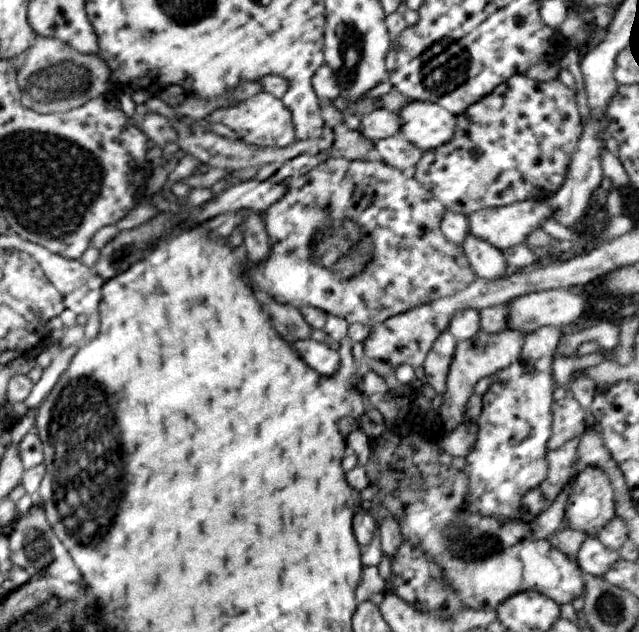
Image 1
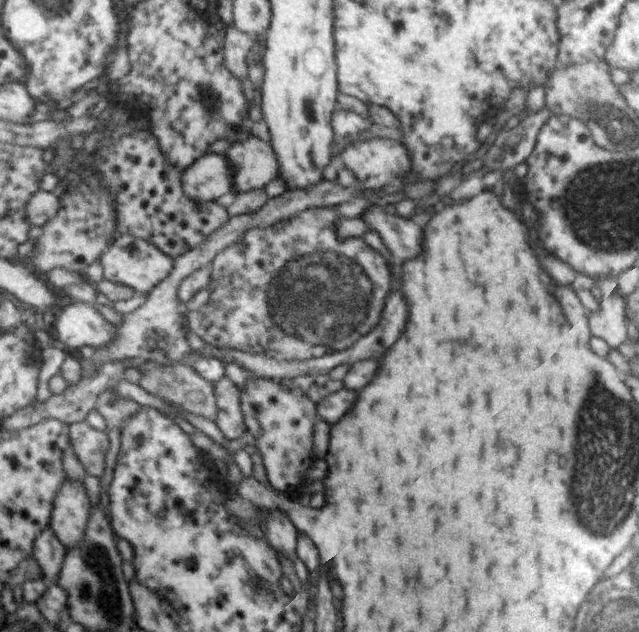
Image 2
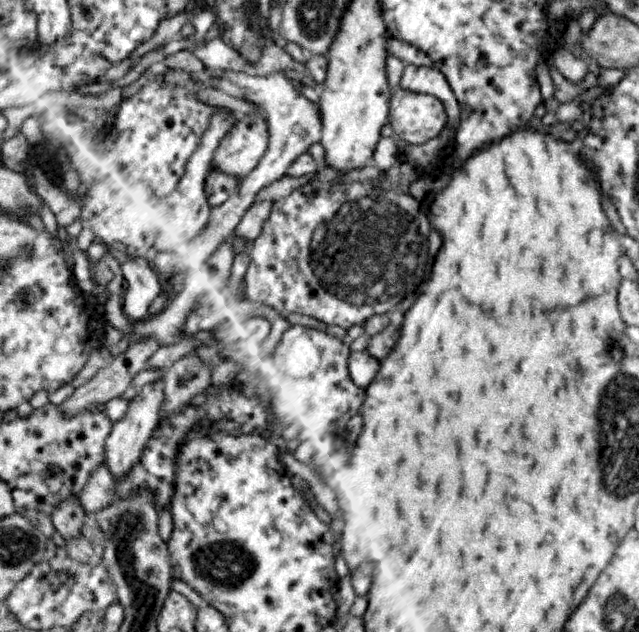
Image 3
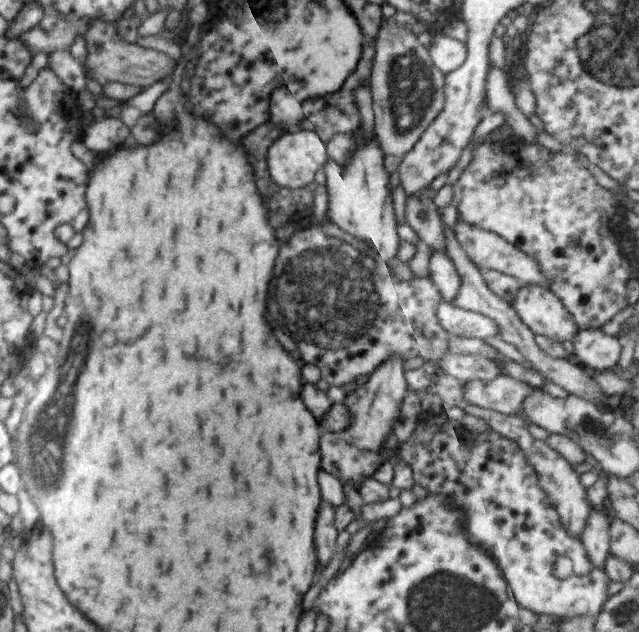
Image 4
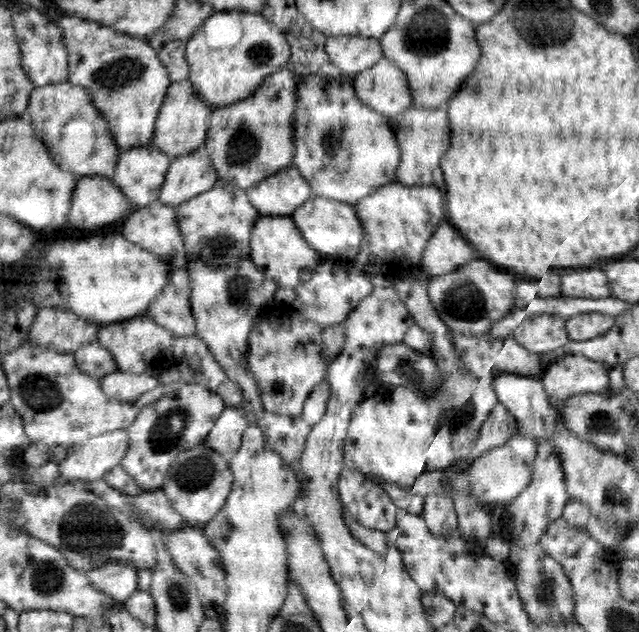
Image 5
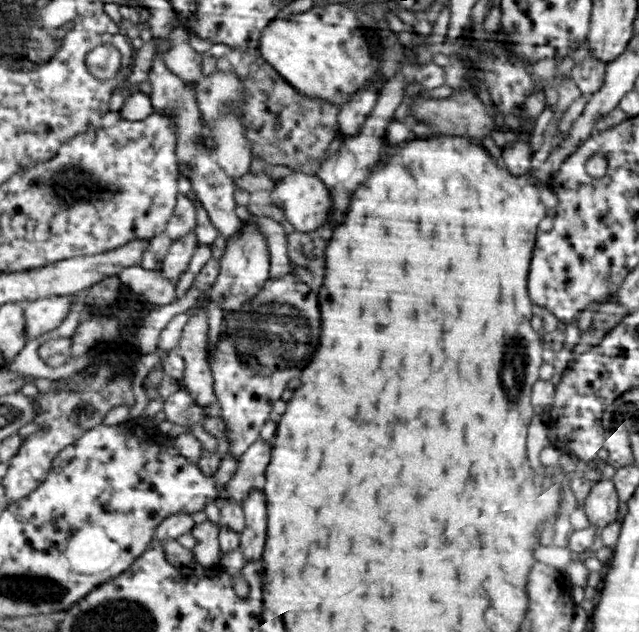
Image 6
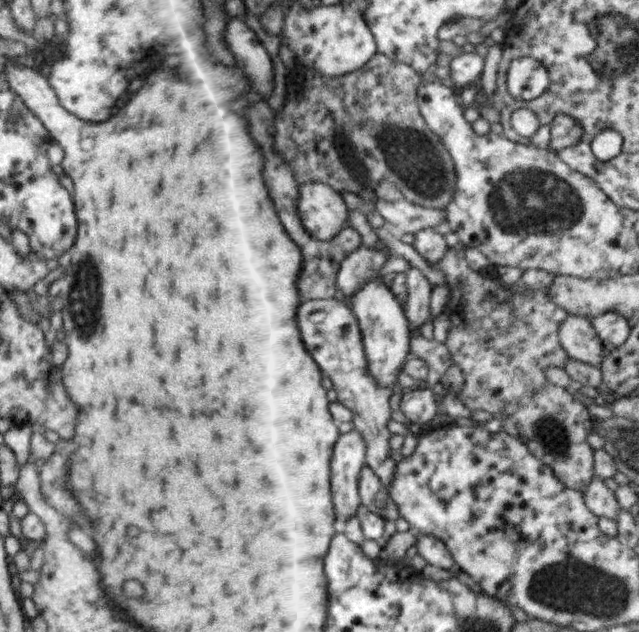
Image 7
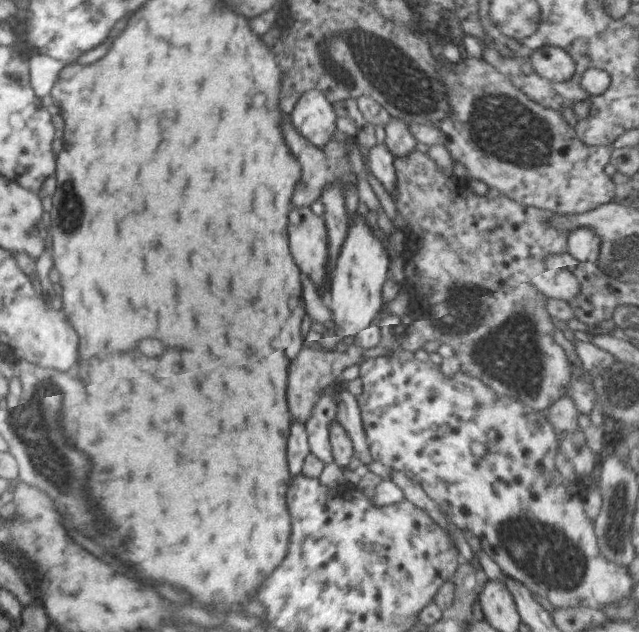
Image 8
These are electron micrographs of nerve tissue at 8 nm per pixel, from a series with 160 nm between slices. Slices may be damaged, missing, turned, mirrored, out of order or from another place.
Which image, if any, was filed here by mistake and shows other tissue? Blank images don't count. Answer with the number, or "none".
5

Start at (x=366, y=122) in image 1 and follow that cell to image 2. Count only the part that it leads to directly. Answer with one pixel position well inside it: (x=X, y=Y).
(x=255, y=164)

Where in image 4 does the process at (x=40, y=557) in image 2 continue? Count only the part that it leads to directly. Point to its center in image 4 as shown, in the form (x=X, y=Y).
(x=593, y=537)

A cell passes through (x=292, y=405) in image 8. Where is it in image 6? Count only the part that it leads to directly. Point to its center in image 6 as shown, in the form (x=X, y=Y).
(x=253, y=539)

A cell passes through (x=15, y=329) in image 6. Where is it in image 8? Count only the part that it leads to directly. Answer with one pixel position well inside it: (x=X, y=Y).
(x=581, y=245)

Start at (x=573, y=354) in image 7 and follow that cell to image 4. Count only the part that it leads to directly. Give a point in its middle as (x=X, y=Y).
(x=536, y=308)

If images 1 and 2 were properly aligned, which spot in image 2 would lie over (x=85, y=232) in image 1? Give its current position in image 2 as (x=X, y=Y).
(x=573, y=261)

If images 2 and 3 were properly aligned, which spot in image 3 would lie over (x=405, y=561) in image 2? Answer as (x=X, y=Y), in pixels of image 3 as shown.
(x=421, y=525)

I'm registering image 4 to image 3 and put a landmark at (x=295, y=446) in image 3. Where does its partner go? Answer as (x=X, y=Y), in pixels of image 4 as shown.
(x=392, y=488)

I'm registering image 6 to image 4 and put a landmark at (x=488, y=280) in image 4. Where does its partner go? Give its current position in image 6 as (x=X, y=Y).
(x=125, y=281)

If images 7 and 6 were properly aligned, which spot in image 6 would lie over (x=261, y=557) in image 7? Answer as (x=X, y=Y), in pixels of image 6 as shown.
(x=335, y=585)

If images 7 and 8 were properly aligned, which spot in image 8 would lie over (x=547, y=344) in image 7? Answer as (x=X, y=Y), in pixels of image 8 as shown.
(x=521, y=267)

